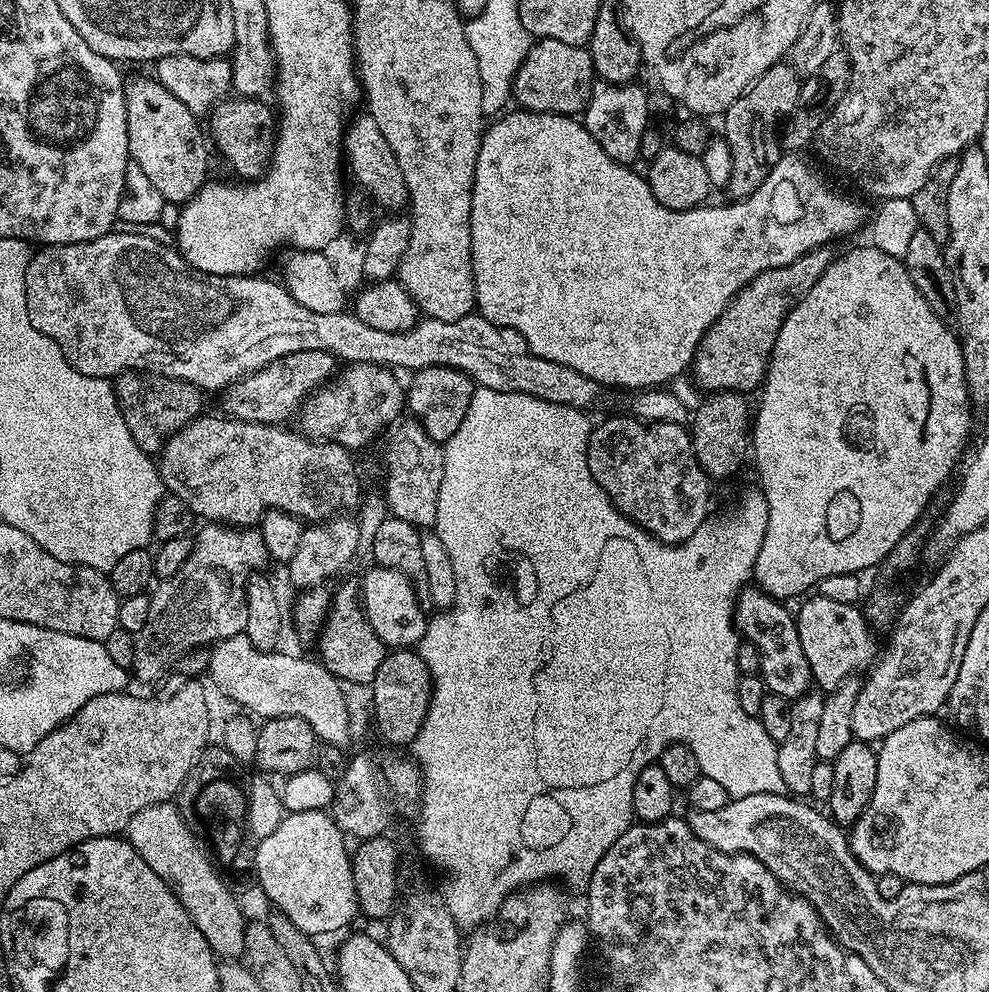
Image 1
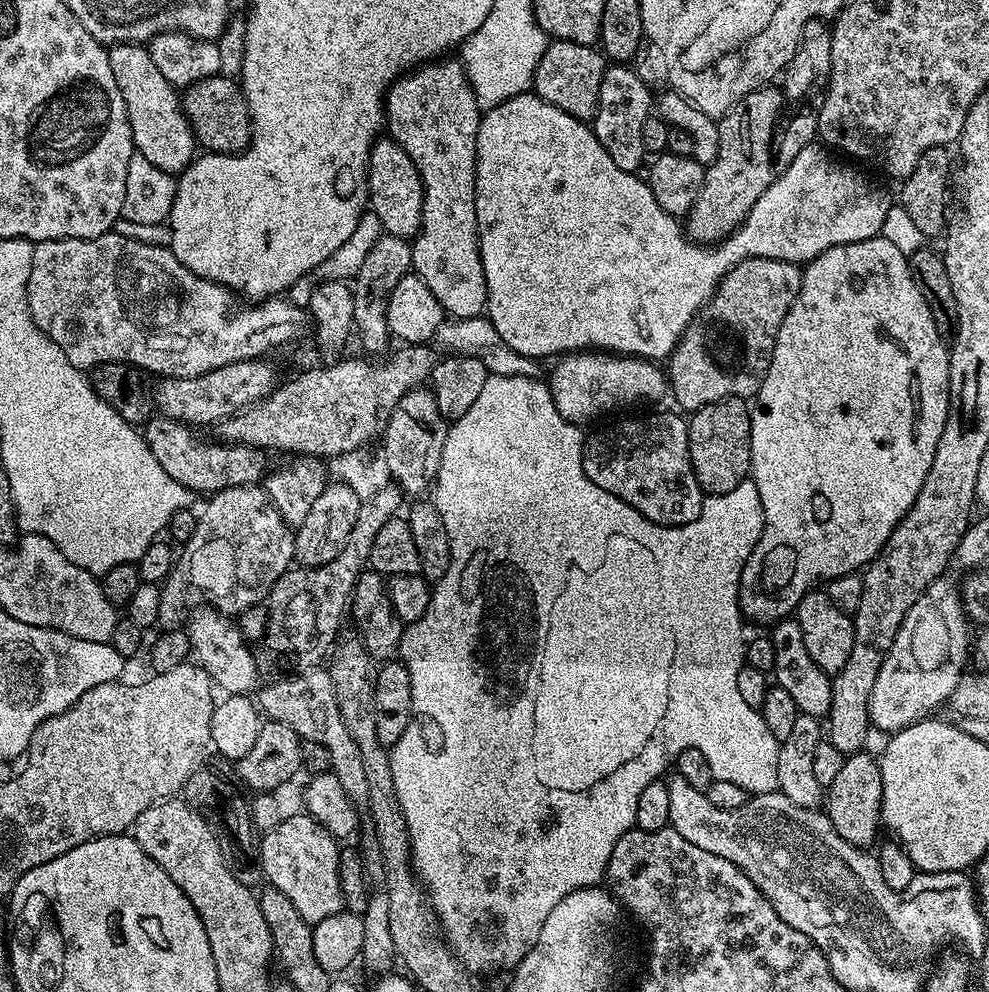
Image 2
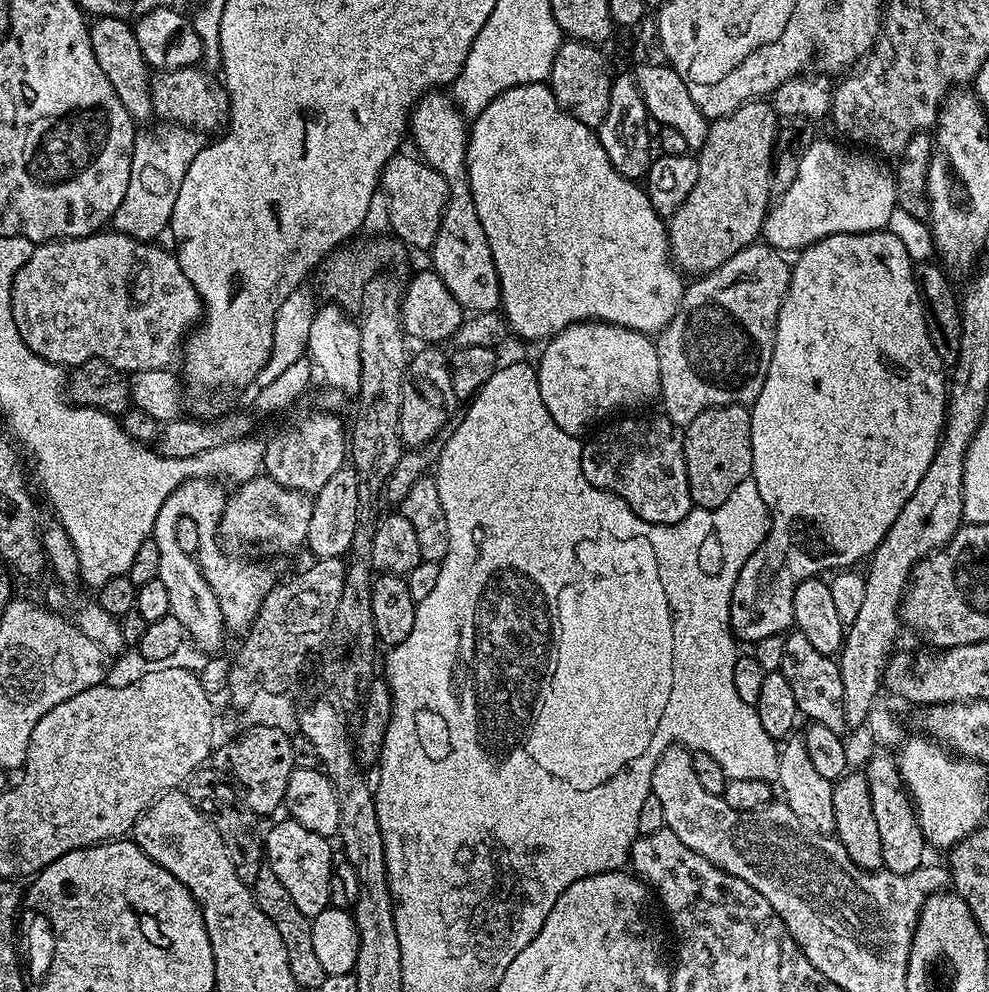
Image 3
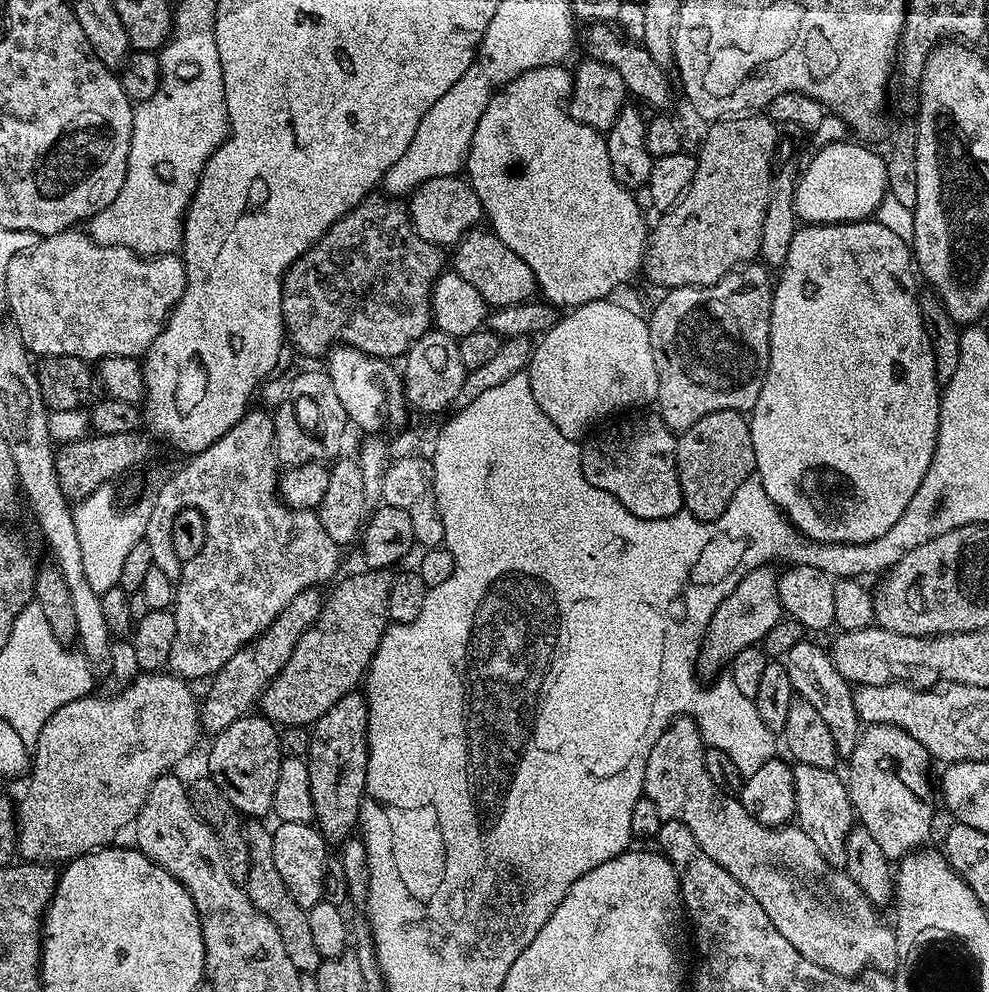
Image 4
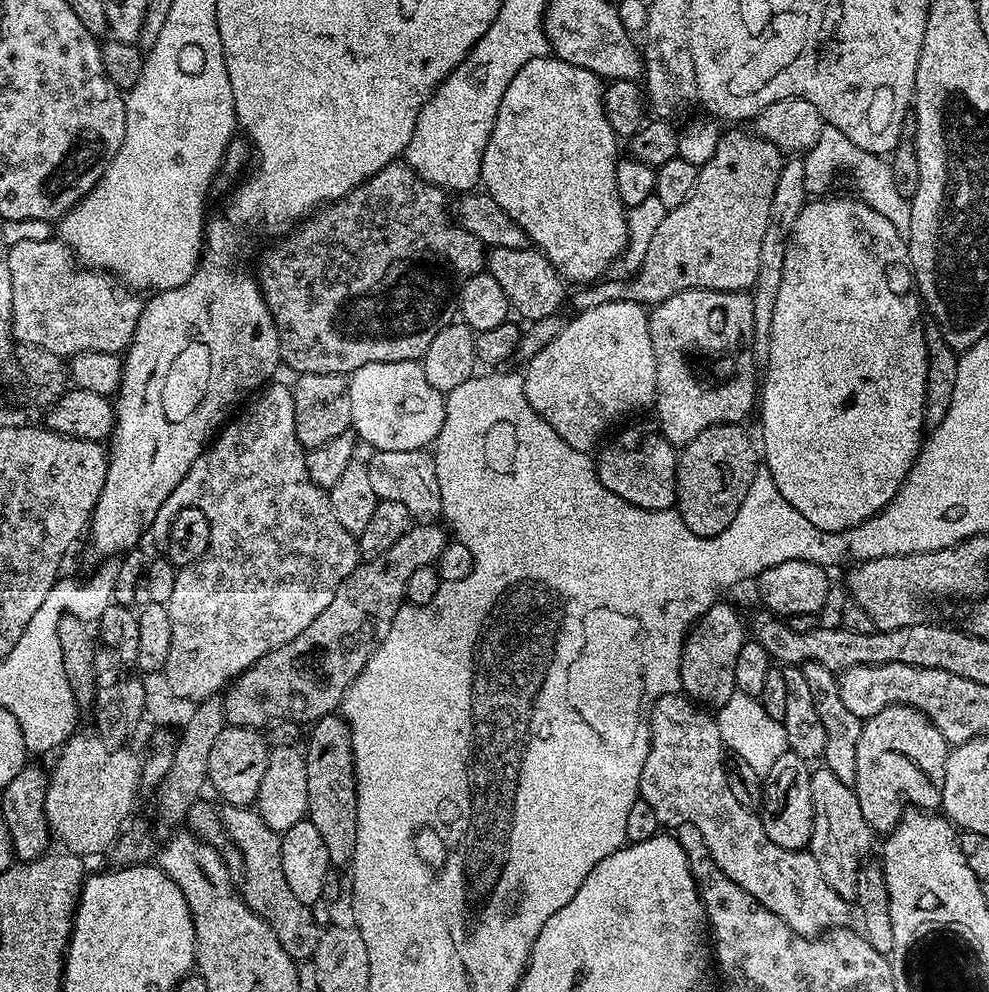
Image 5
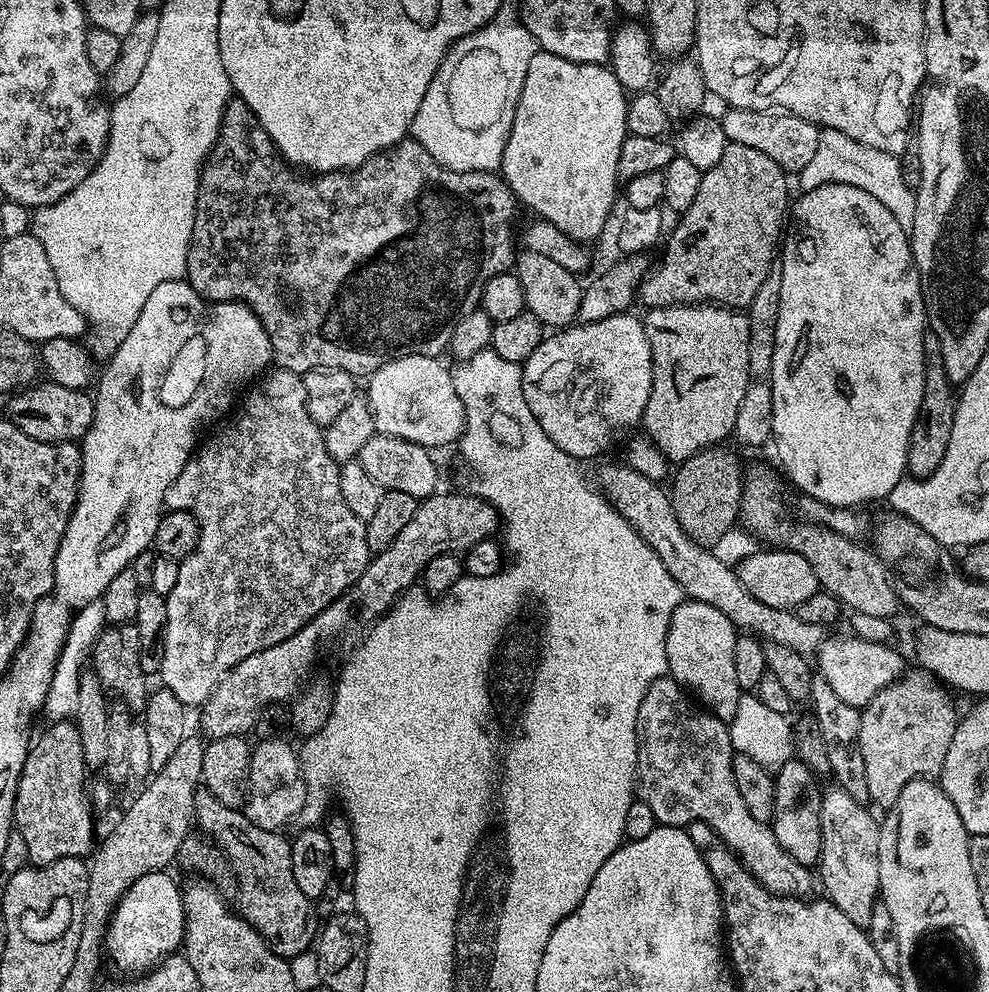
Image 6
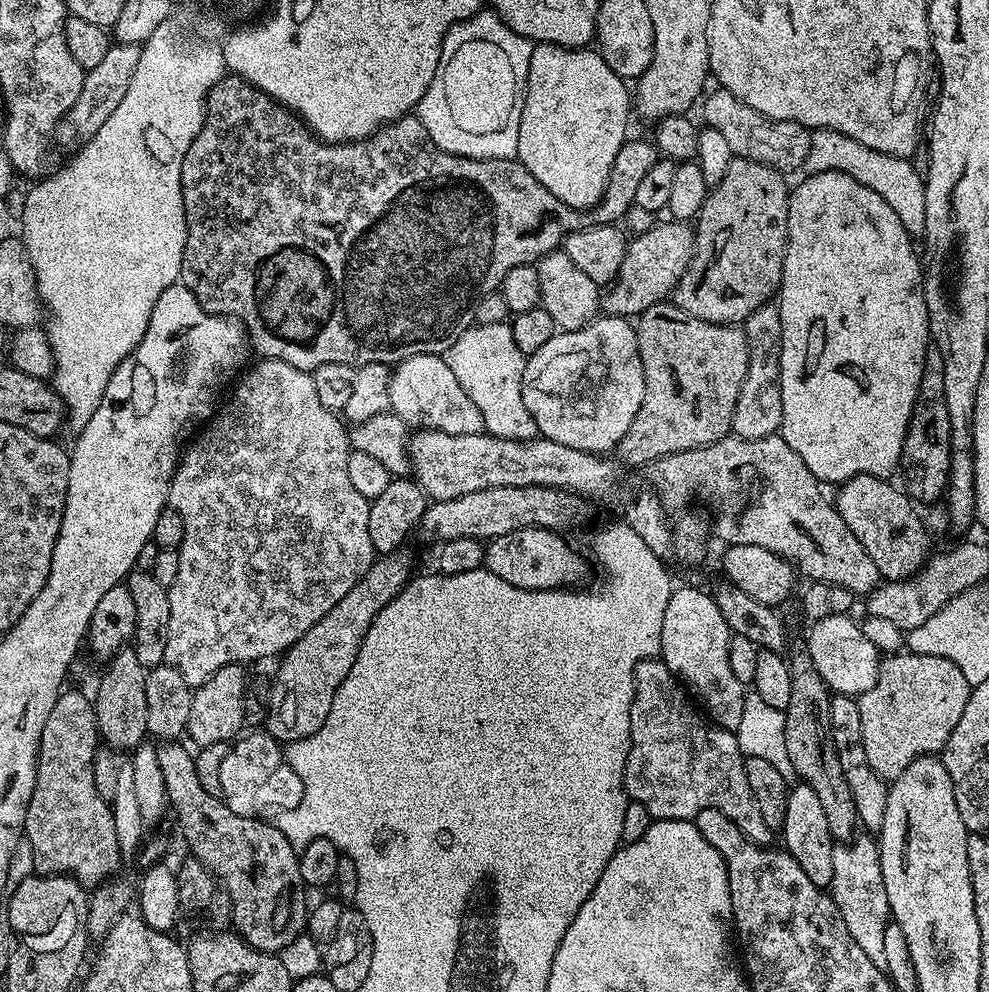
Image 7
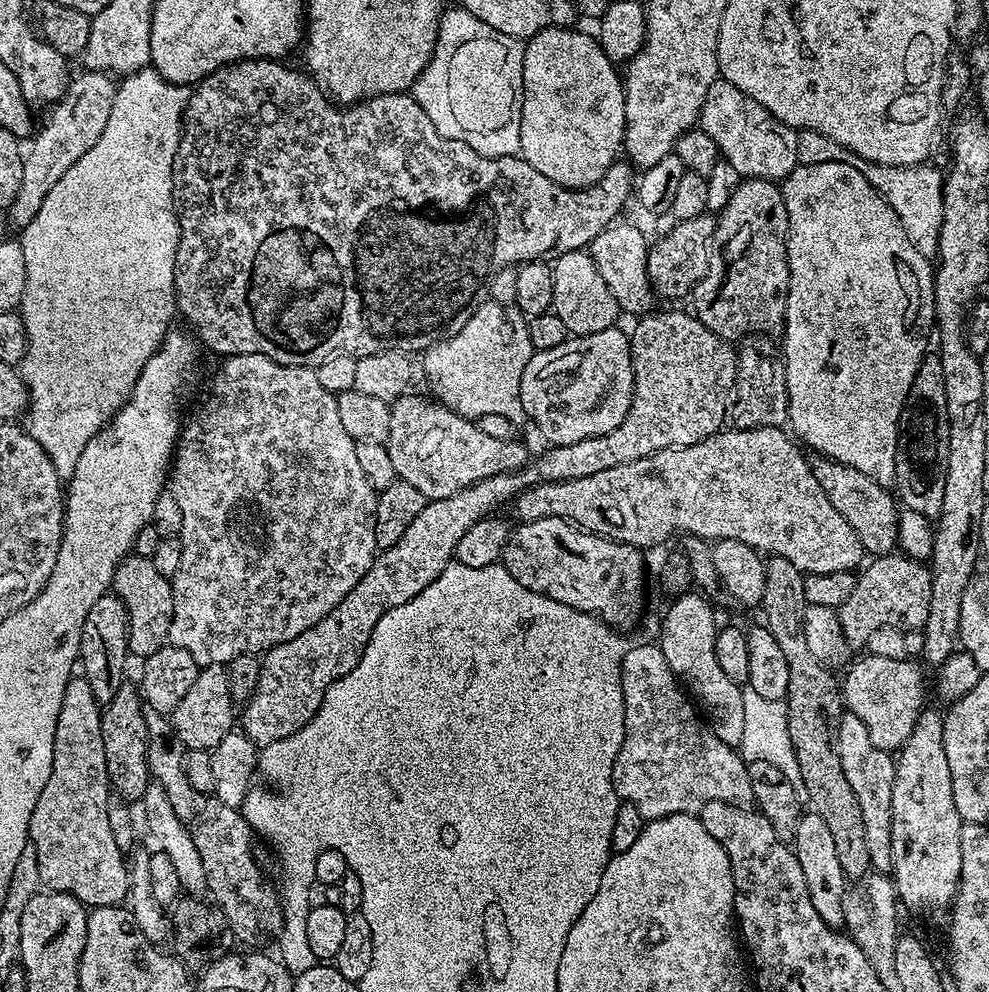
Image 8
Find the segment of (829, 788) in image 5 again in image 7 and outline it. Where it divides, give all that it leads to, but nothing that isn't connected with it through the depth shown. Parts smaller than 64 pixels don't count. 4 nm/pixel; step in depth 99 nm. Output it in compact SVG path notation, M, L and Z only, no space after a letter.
M857 834L847 842L837 843L833 847L832 857L834 858L834 878L830 885L832 901L840 911L842 922L846 922L846 930L850 930L850 938L854 938L858 946L862 946L866 958L870 958L874 966L884 969L886 926L890 923L892 911L886 898L886 882L882 882L880 845L871 835Z

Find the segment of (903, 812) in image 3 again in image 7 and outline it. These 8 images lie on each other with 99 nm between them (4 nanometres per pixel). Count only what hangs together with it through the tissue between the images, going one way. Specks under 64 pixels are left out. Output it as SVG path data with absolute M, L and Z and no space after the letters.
M901 650L881 659L874 686L858 697L862 714L862 746L866 746L866 758L870 758L874 772L891 782L900 777L910 762L943 753L950 734L954 734L954 726L958 726L958 718L962 718L962 710L966 710L972 690L973 685L968 683L966 675L949 658Z

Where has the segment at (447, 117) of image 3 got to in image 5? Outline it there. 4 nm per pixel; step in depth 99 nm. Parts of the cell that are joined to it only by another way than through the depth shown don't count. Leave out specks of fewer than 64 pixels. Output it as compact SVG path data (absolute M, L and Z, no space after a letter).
M535 247L526 248L492 248L486 256L486 271L498 282L506 294L511 311L521 316L524 322L546 318L561 311L566 304L566 281L547 256Z

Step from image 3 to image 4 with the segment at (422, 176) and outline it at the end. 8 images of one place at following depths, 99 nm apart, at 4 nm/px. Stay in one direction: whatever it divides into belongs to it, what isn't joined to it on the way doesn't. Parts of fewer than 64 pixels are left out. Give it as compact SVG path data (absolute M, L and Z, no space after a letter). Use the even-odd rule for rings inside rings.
M459 175L430 178L411 193L406 204L412 217L412 229L426 242L437 246L455 246L467 232L477 227L479 220L485 219L484 207L478 194L467 179ZM412 200L412 201L411 201Z

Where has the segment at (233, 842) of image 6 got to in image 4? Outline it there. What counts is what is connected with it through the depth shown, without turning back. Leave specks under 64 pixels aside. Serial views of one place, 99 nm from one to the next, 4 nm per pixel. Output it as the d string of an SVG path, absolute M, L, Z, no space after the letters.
M260 822L245 823L244 833L246 842L250 850L250 874L248 881L242 885L247 892L250 902L278 930L278 935L282 938L282 943L286 946L286 955L290 962L300 973L316 973L322 957L318 952L318 947L313 941L313 933L310 931L310 918L308 909L298 906L294 898L290 898L290 890L286 890L286 882L282 882L282 874L278 874L278 866L274 863L274 842L272 841L272 832L264 829Z

